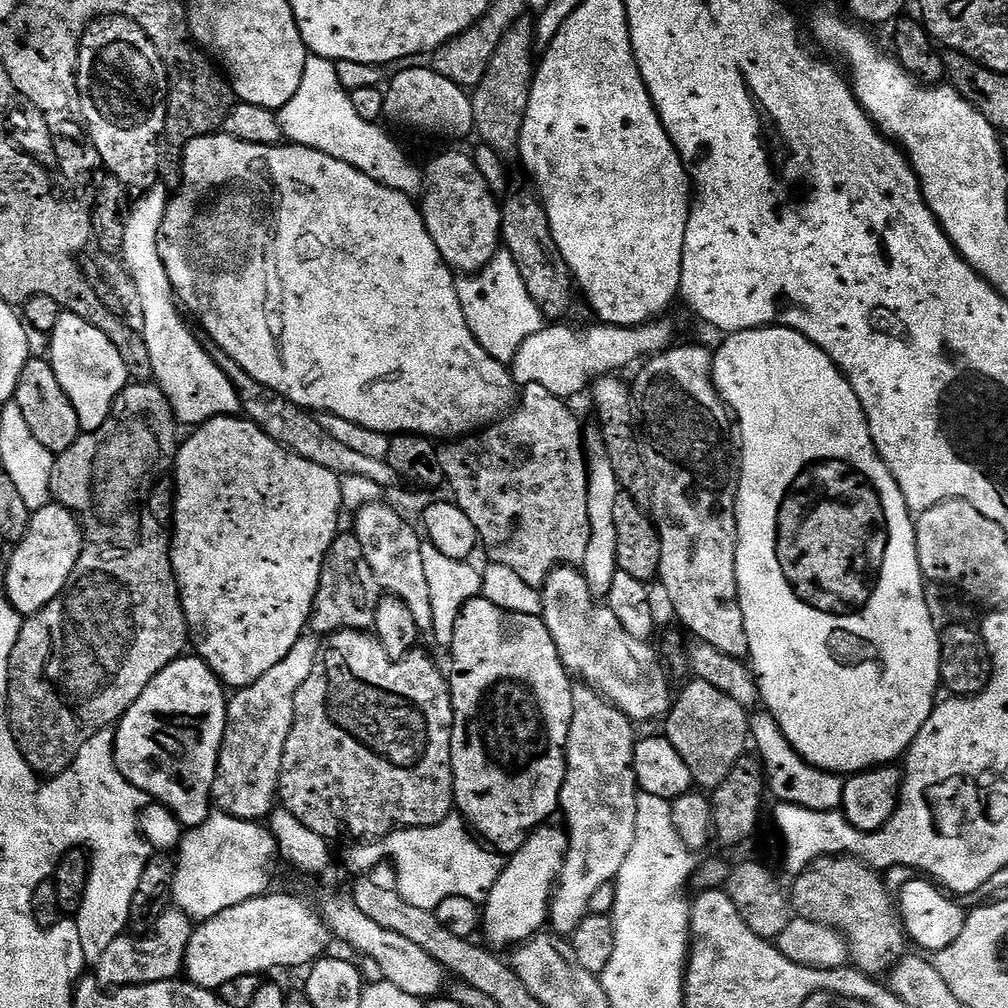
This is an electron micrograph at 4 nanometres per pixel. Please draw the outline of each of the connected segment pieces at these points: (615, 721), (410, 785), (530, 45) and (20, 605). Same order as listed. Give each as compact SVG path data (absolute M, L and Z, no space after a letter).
M587 686L573 687L572 721L566 753L568 769L559 807L562 816L564 812L567 848L560 867L560 875L556 877L552 903L548 906L548 924L551 931L564 938L571 937L578 922L582 922L588 915L590 898L594 890L598 890L598 886L606 886L615 881L618 870L622 870L622 862L626 862L626 854L630 854L630 846L634 846L634 822L638 814L634 754L638 733L632 728L635 728L633 721L616 709L609 700L605 700L600 693Z
M334 632L331 636L323 637L314 670L310 670L310 678L302 682L294 698L294 722L286 738L286 750L282 754L278 800L284 810L294 814L298 821L324 840L378 840L402 828L429 828L453 815L456 795L452 789L452 689L445 673L443 676L436 669L430 657L416 655L409 654L402 660L391 660L380 641L368 632Z
M525 18L514 22L514 26L506 30L506 38L498 42L498 50L494 50L494 58L490 58L486 74L482 74L482 82L478 82L478 86L470 92L475 135L480 135L479 143L494 150L494 154L504 162L515 161L520 150L520 135L532 93L534 61L537 56L533 21Z
M49 502L44 508L32 512L26 534L13 548L16 549L6 562L7 572L2 583L16 613L27 618L41 612L67 586L84 548L84 536L79 521L69 508Z

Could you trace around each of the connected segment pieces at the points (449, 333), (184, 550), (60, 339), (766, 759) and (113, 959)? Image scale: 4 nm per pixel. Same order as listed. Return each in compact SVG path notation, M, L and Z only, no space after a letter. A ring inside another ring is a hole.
M213 134L196 136L187 141L183 148L184 173L180 176L180 189L171 193L165 208L158 254L177 301L196 315L197 322L217 344L215 347L246 370L250 378L282 394L282 398L300 408L307 408L316 414L346 418L346 422L366 426L366 430L389 434L459 438L495 424L512 411L518 400L518 385L512 379L511 371L490 358L490 354L478 346L474 334L470 334L470 326L466 326L464 311L458 302L457 277L442 254L438 254L438 246L434 246L434 238L430 238L424 215L413 197L390 190L354 166L338 162L338 158L330 158L330 154L304 148L301 144L251 144L238 142L238 138L233 136Z
M239 415L219 416L213 420L207 420L206 423L199 425L195 429L196 432L184 445L180 448L180 453L176 456L176 476L174 475L174 507L172 509L172 518L170 521L170 551L172 554L172 572L176 576L176 586L180 590L180 601L182 602L182 610L184 617L188 623L188 638L191 647L194 649L195 655L201 660L208 663L210 671L219 678L220 683L232 690L241 688L249 688L254 682L258 682L258 678L262 678L262 674L266 674L266 670L270 670L270 666L278 666L278 662L282 662L282 658L286 658L286 654L290 654L290 650L294 646L294 642L298 642L300 637L305 635L306 629L309 627L312 619L312 603L314 602L314 594L318 590L318 582L322 574L322 566L324 559L328 553L328 547L331 546L333 540L338 535L336 527L340 524L340 508L345 507L342 498L342 490L340 489L340 477L334 475L330 470L326 470L322 466L314 466L314 462L306 462L306 458L298 458L292 452L287 452L278 442L274 442L274 438L270 438L263 432L254 421L247 418L241 418Z
M64 312L58 326L50 333L52 340L52 356L50 363L54 374L58 374L58 382L62 382L62 390L66 390L66 398L74 406L74 414L78 414L81 433L93 432L106 422L118 394L130 382L126 362L122 362L122 354L90 322L78 318L73 312Z
M767 710L751 713L750 740L754 745L755 755L764 766L767 791L771 795L773 792L779 803L806 806L806 810L823 812L835 812L843 805L845 777L834 772L824 772L821 768L806 763L792 749L790 742L786 742L782 730L776 725L776 719Z
M166 910L158 918L151 934L125 934L114 938L112 945L94 965L94 979L105 989L132 988L135 984L149 984L175 980L183 973L186 946L194 931L193 921L179 910Z

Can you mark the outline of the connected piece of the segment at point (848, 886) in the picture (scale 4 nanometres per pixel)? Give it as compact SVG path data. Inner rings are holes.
M824 856L821 860L815 860L813 864L808 865L808 867L805 868L803 872L799 873L793 880L796 880L793 882L792 888L790 884L790 903L792 905L793 913L801 920L818 922L819 924L826 925L828 928L833 928L835 932L840 932L848 942L851 967L855 968L858 972L865 972L867 976L873 978L883 977L883 972L891 973L893 969L895 969L900 957L905 955L907 948L904 947L909 947L910 941L908 936L905 935L904 924L898 911L897 901L894 899L893 893L886 883L885 877L881 875L877 869L870 868L860 860L854 860L847 856Z

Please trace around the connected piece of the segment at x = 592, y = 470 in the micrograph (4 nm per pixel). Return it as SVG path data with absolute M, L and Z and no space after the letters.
M585 427L582 432L584 443L584 459L588 464L588 501L586 510L590 518L590 544L586 546L586 558L582 565L582 571L588 591L593 597L607 597L610 590L610 582L614 582L614 574L618 570L618 534L614 530L614 502L622 494L620 483L614 474L614 466L610 466L610 454L604 445L604 436L600 433L599 427Z

